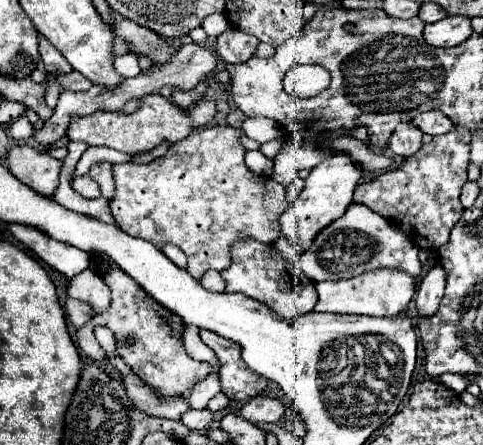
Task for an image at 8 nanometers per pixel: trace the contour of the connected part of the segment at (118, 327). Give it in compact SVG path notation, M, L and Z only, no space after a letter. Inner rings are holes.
M98 256L94 260L98 262L98 266L102 270L102 278L106 280L106 284L112 292L112 302L110 302L108 310L94 316L86 326L80 328L80 332L76 332L80 352L84 356L88 356L90 360L102 360L104 350L100 348L98 340L94 338L94 328L108 326L116 336L118 354L122 356L122 360L130 366L130 370L136 376L140 376L160 398L178 398L178 396L186 398L190 394L192 386L200 380L204 380L212 372L212 366L204 364L204 362L196 362L186 354L184 344L182 344L182 330L184 330L182 320L176 314L172 314L170 310L166 310L164 306L160 306L156 300L152 300L138 286L138 282L134 282L118 266L114 266L112 262L108 262L104 258L98 258Z

